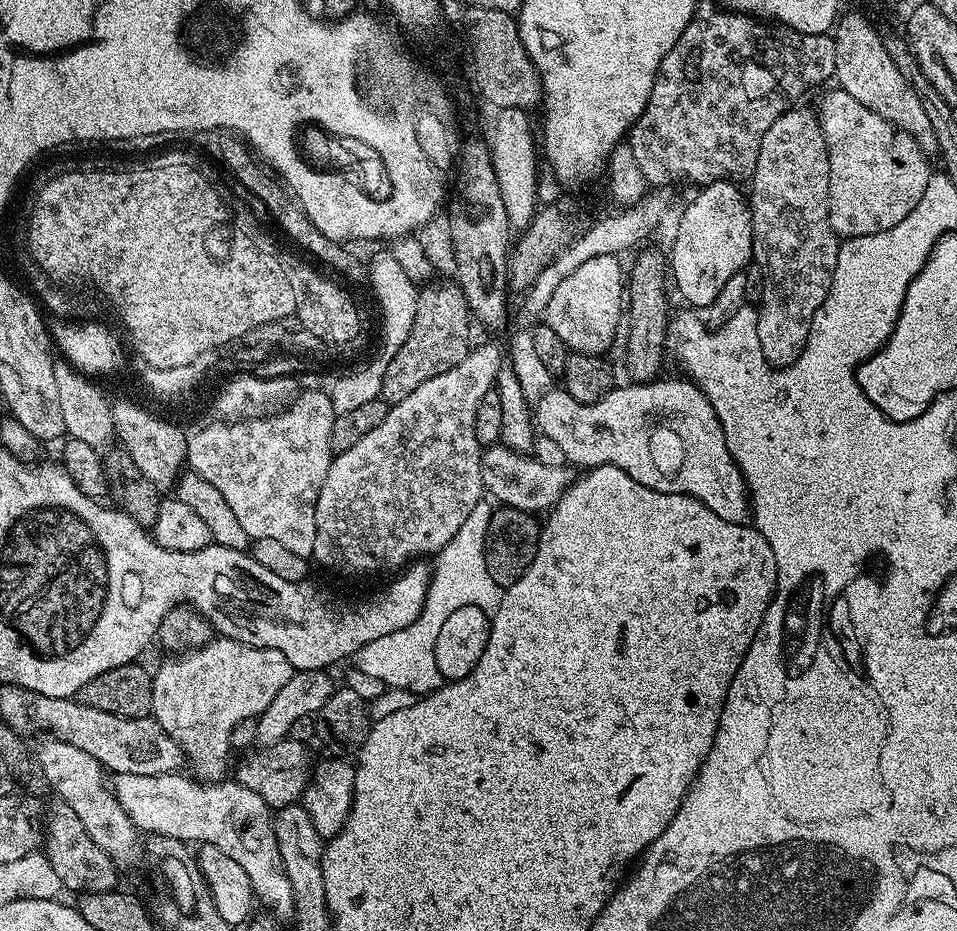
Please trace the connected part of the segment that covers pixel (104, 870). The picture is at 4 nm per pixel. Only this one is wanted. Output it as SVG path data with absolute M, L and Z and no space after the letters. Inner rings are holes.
M55 801L48 816L48 824L45 823L44 853L52 869L57 873L65 891L74 890L79 894L83 891L92 893L113 891L119 884L119 867L115 860L109 858L105 851L98 846L86 828L79 821L78 814L64 801Z

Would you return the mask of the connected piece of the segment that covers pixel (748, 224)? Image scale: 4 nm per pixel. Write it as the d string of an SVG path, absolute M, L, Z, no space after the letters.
M730 180L705 184L684 208L672 236L670 280L676 283L685 305L693 309L714 302L722 286L752 260L752 210L749 201Z

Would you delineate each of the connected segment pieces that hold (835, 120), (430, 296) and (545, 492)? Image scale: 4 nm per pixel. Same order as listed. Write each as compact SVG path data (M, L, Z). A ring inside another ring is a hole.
M839 86L833 87L833 92L828 92L821 98L820 106L824 109L824 115L822 112L818 119L828 147L828 161L830 162L830 194L828 195L830 226L841 238L878 234L882 230L890 230L890 226L898 226L898 222L902 222L902 218L906 218L906 214L910 214L910 210L914 210L914 206L918 206L922 194L926 194L930 169L928 169L928 160L924 157L923 150L920 149L923 148L921 141L914 139L900 128L895 128L890 122L886 122L886 118L878 118L878 114L874 114L874 110L866 110L866 106L862 106L862 102L850 98L850 94L846 94Z
M455 282L431 284L424 286L429 288L419 289L414 326L410 326L406 342L392 353L390 364L386 366L385 374L381 378L379 399L389 406L402 402L402 398L414 394L414 390L418 390L422 382L430 382L430 378L446 374L450 366L458 366L458 362L462 362L462 358L466 358L469 354L470 313L462 290Z
M499 442L481 451L480 469L485 493L489 497L492 495L491 499L497 505L533 514L544 514L555 508L574 479L571 467L542 466L542 463L532 454L515 452L510 448L505 448Z

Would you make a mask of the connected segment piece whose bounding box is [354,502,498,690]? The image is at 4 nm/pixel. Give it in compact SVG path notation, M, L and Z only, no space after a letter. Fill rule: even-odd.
M481 502L470 510L470 518L462 522L458 534L446 542L440 552L435 553L432 580L428 583L426 602L420 611L420 617L410 626L394 634L386 634L386 638L378 638L356 653L355 667L360 668L371 677L380 678L387 687L409 690L408 684L428 684L428 644L432 644L432 632L436 632L436 624L444 620L456 609L456 604L468 604L468 600L492 606L492 591L497 589L494 578L490 578L490 570L486 570L484 557L484 525L492 517L494 508L491 503Z

